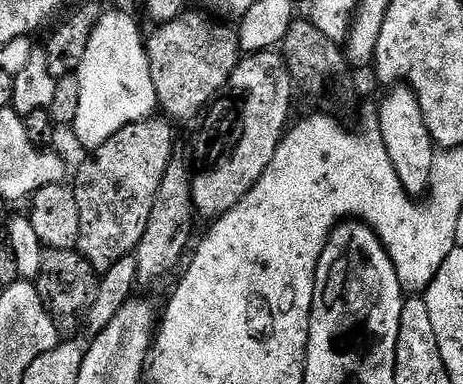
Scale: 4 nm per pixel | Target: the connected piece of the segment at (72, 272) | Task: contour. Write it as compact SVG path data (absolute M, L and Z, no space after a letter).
M44 250L37 286L45 309L51 315L60 336L75 337L82 332L79 330L82 329L83 322L90 317L91 310L99 303L100 278L100 272L96 271L95 266L79 254L78 250Z

